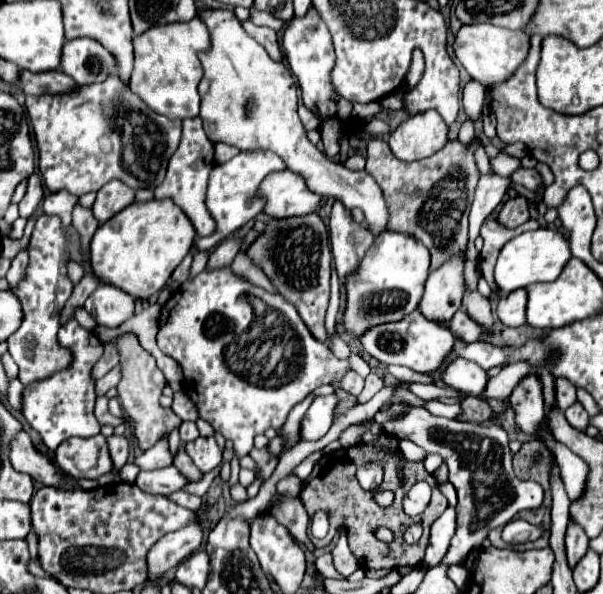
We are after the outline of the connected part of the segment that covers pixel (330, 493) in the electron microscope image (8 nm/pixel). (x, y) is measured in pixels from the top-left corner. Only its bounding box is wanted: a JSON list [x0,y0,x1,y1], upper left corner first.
[300,447,448,569]

